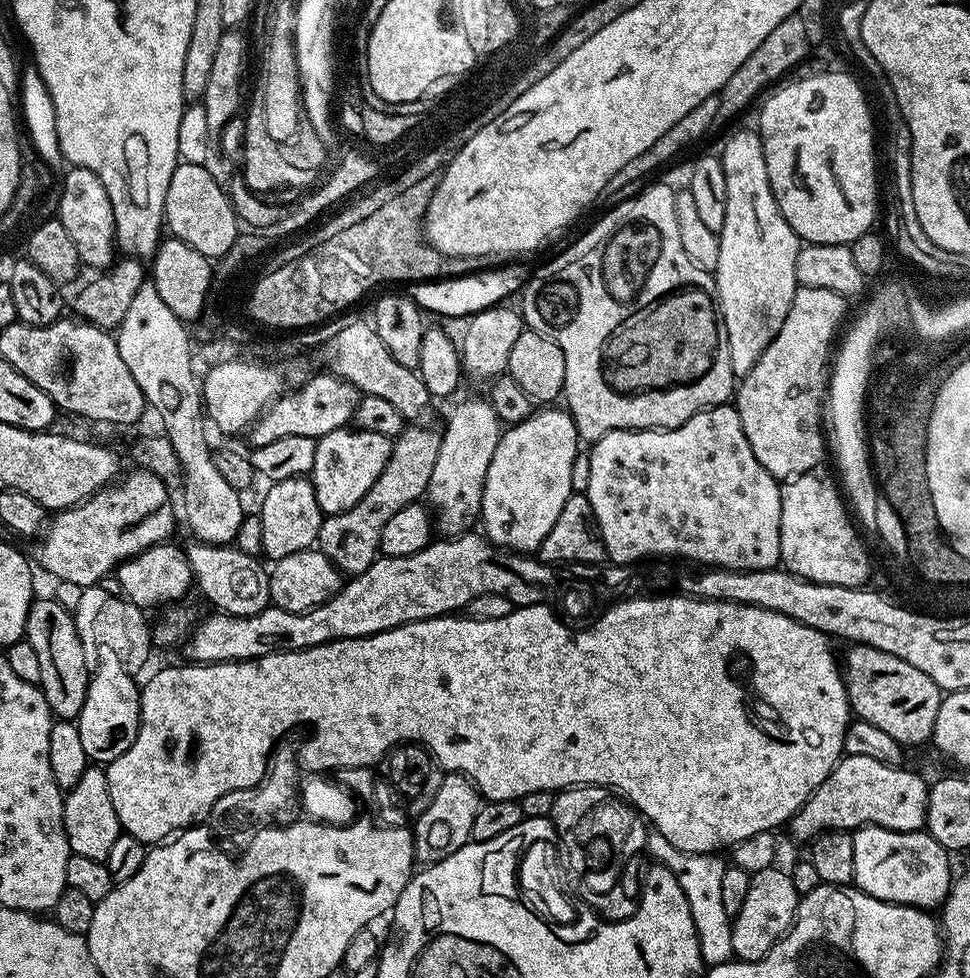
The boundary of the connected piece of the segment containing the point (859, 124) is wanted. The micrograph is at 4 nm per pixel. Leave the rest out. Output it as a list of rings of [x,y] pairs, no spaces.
[[[824,70],[821,76],[808,76],[805,80],[794,81],[793,84],[781,83],[771,93],[773,96],[760,108],[758,131],[760,140],[764,143],[766,174],[770,178],[770,190],[778,202],[778,210],[782,218],[786,218],[786,222],[796,231],[801,241],[809,244],[847,244],[851,246],[859,236],[873,231],[875,225],[872,223],[876,220],[876,140],[872,137],[872,112],[868,109],[868,100],[864,97],[859,82],[844,72],[834,71],[838,70]]]

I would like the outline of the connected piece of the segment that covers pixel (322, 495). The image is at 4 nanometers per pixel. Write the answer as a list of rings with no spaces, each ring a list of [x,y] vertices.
[[[355,426],[330,430],[330,434],[319,437],[314,450],[314,466],[310,473],[310,479],[314,486],[314,494],[318,498],[318,506],[324,516],[333,516],[339,512],[350,510],[354,502],[358,502],[378,482],[378,474],[386,470],[386,462],[392,453],[392,440],[382,434],[370,434],[366,430]]]

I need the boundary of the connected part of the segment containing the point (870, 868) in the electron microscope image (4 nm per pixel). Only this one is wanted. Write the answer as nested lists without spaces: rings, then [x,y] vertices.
[[[873,824],[868,825],[866,828],[858,828],[852,832],[852,841],[854,842],[854,884],[860,891],[870,894],[874,898],[878,898],[882,902],[890,902],[891,904],[905,904],[911,908],[922,908],[925,910],[936,910],[944,903],[944,899],[948,897],[948,891],[952,889],[952,882],[954,879],[954,871],[952,872],[952,864],[950,853],[947,848],[943,848],[940,843],[929,836],[927,831],[921,830],[919,832],[892,832],[888,828],[879,828]]]

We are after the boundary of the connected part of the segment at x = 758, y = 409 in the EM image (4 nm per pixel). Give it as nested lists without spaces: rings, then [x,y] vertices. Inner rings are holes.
[[[797,287],[794,294],[794,302],[790,302],[790,310],[786,314],[786,322],[782,322],[782,330],[778,330],[778,334],[774,334],[770,346],[766,346],[766,350],[758,358],[758,362],[754,362],[754,366],[742,377],[738,387],[735,389],[734,407],[742,418],[742,430],[746,434],[746,442],[750,442],[750,450],[754,450],[754,458],[758,458],[758,462],[762,462],[762,466],[766,466],[768,473],[781,482],[787,481],[791,477],[803,476],[806,472],[819,469],[819,464],[824,460],[826,432],[825,429],[824,432],[820,429],[820,408],[822,412],[822,405],[826,400],[826,385],[830,380],[830,357],[834,352],[834,342],[832,346],[832,339],[835,338],[836,331],[839,330],[840,323],[844,320],[844,304],[846,304],[845,297],[838,295],[834,290]]]

